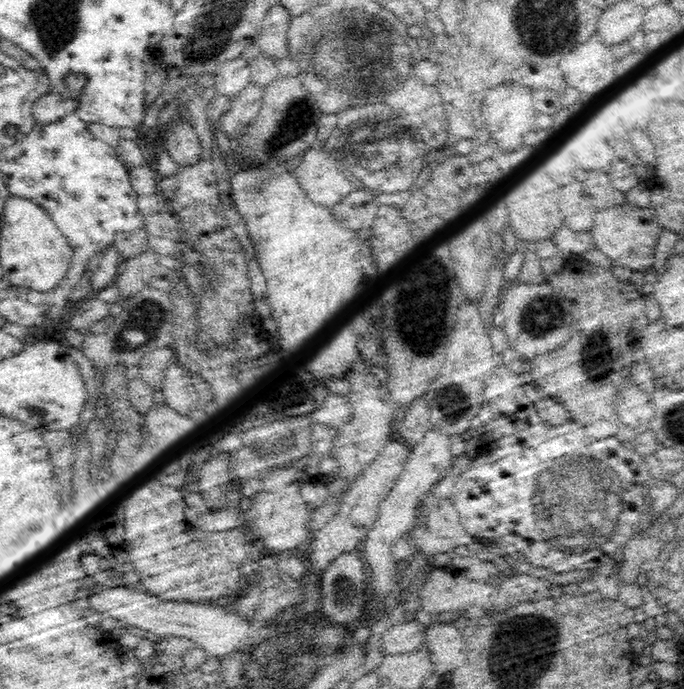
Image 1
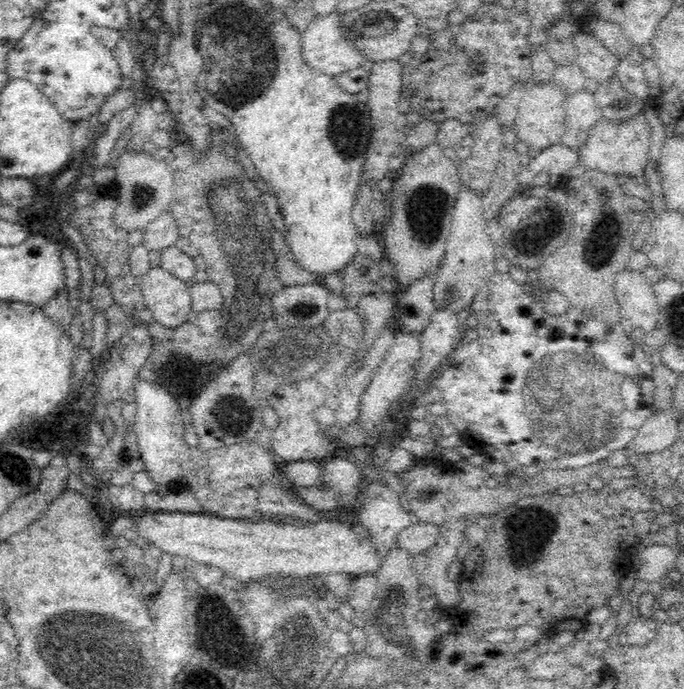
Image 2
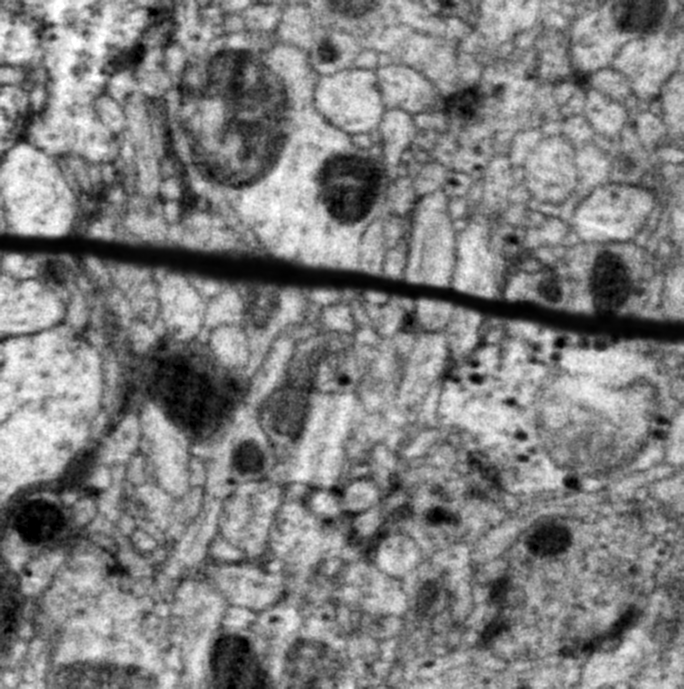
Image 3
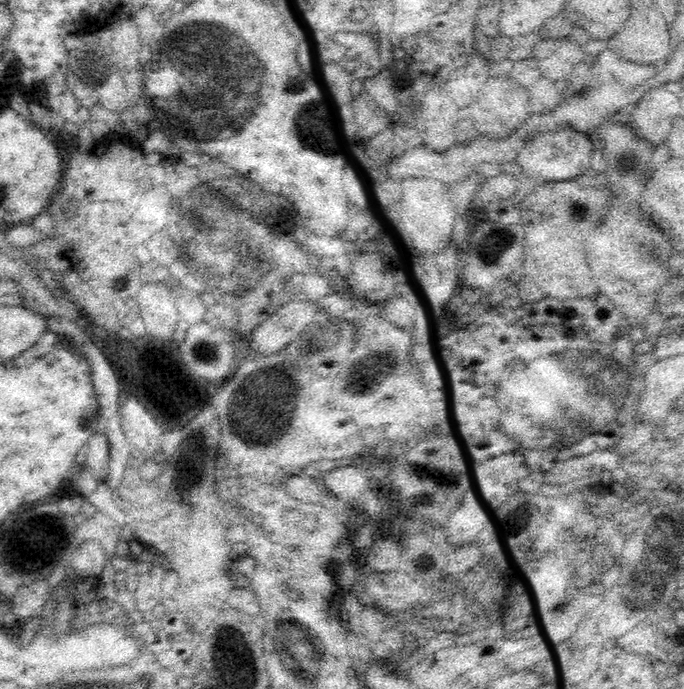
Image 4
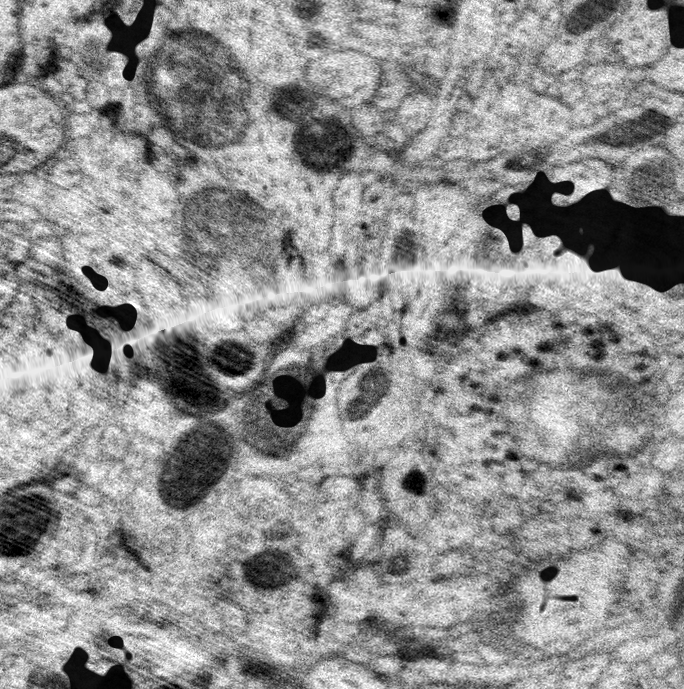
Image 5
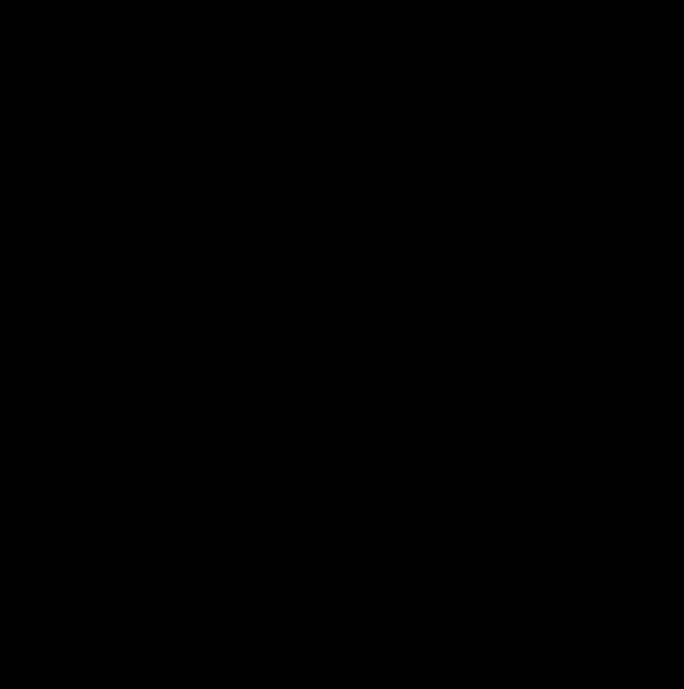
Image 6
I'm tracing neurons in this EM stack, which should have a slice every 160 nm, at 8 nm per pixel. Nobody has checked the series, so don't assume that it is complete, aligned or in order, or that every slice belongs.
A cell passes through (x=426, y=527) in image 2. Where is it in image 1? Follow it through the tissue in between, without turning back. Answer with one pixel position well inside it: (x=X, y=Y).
(x=406, y=636)

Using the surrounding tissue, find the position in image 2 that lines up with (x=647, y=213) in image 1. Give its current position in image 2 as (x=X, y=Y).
(x=646, y=124)

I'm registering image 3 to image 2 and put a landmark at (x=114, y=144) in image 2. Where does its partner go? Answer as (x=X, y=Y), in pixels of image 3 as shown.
(x=117, y=225)

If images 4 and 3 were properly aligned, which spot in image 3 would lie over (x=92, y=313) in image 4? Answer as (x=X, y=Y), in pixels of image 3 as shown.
(x=113, y=289)

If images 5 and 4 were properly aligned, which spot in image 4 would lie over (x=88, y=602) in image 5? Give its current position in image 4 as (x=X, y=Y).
(x=112, y=617)

